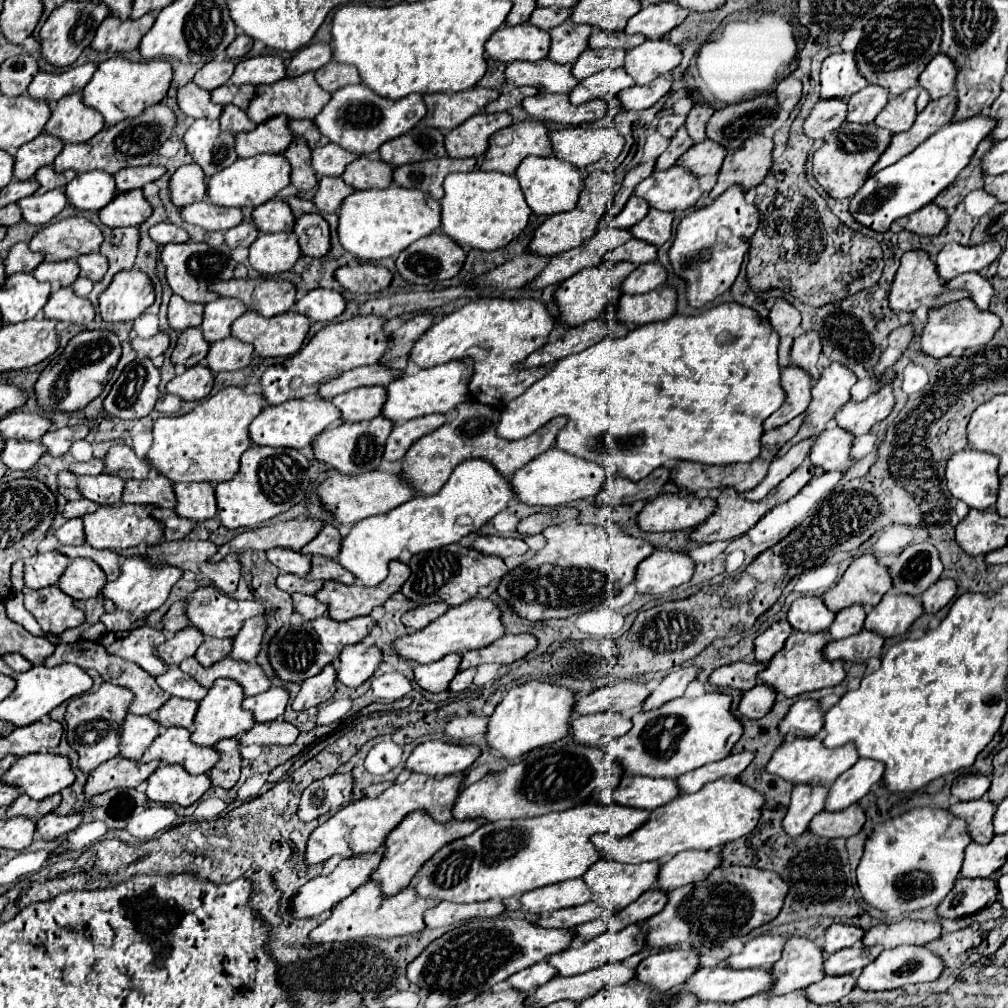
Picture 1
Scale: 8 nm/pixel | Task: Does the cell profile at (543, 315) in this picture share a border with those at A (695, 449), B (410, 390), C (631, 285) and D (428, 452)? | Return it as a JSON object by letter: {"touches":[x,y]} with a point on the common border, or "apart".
{"A":{"touches":[526,389]},"B":{"touches":[458,359]},"C":"apart","D":{"touches":[485,404]}}

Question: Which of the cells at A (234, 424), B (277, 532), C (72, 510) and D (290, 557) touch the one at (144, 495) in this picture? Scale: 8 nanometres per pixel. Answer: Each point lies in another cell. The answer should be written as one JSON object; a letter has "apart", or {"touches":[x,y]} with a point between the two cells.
{"A":{"touches":[164,476]},"B":"apart","C":"apart","D":"apart"}

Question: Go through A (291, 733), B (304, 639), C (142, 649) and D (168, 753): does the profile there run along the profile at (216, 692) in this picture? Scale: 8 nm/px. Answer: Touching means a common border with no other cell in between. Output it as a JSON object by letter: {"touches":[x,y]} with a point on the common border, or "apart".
{"A":{"touches":[248,729]},"B":"apart","C":"apart","D":{"touches":[198,743]}}

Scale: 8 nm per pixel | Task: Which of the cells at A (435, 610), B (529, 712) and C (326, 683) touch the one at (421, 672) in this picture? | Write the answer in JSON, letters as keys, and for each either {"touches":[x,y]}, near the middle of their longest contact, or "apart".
{"A":"apart","B":"apart","C":"apart"}

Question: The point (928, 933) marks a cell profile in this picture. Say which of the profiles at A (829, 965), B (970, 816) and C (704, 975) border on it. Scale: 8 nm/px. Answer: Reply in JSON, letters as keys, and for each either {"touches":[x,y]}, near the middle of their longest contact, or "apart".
{"A":{"touches":[871,946]},"B":"apart","C":"apart"}

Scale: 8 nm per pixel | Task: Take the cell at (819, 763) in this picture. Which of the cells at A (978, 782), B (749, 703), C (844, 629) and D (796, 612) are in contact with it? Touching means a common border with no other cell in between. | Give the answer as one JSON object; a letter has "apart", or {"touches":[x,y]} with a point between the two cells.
{"A":"apart","B":"apart","C":"apart","D":"apart"}

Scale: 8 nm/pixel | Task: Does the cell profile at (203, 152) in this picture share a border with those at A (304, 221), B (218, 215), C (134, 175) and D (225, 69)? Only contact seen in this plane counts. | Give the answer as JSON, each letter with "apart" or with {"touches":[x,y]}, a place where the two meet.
{"A":"apart","B":"apart","C":"apart","D":"apart"}

